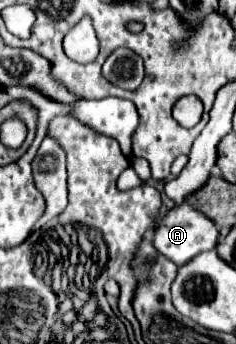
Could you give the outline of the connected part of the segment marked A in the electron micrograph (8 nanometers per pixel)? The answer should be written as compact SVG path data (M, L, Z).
M183 202L183 204L177 204L173 210L169 210L159 220L159 224L153 232L153 246L161 254L165 254L173 264L179 266L203 250L213 250L217 244L217 238L219 238L219 232L215 228L215 224L211 224L211 220L207 220L207 216L203 216L203 212L191 208L187 202Z

